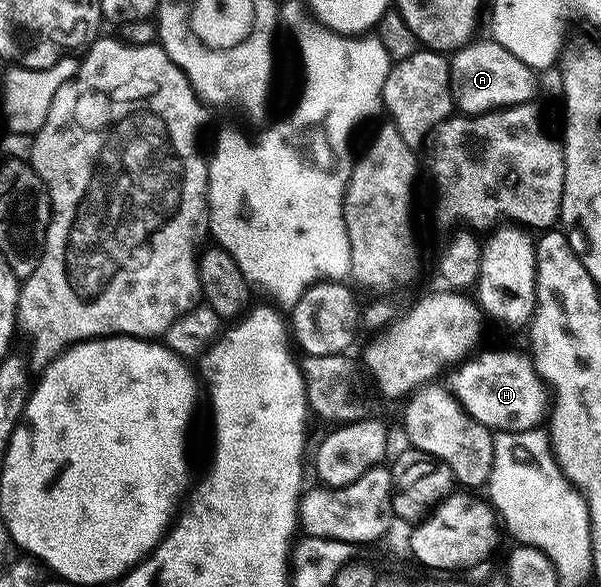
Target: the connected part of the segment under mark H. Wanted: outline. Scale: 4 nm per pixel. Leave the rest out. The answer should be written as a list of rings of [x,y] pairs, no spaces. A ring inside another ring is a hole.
[[[487,351],[478,355],[464,359],[450,372],[449,390],[459,404],[495,433],[538,428],[549,411],[549,387],[531,362],[530,354]]]

